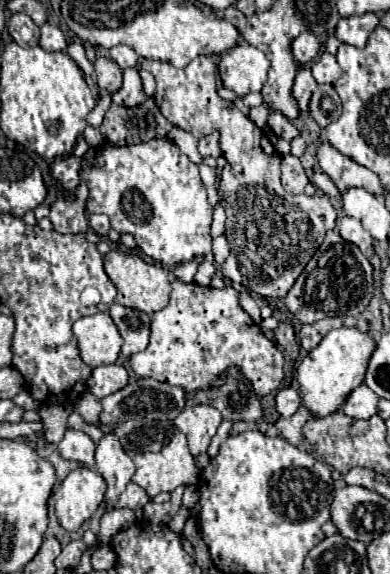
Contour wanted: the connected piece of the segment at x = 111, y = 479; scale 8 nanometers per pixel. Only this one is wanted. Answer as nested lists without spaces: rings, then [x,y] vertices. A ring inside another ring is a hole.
[[[100,425],[100,427],[106,431],[106,437],[96,447],[96,471],[102,475],[102,479],[108,485],[106,509],[110,509],[118,501],[126,485],[130,483],[136,467],[120,447],[120,441],[112,435],[112,427],[108,425]]]

